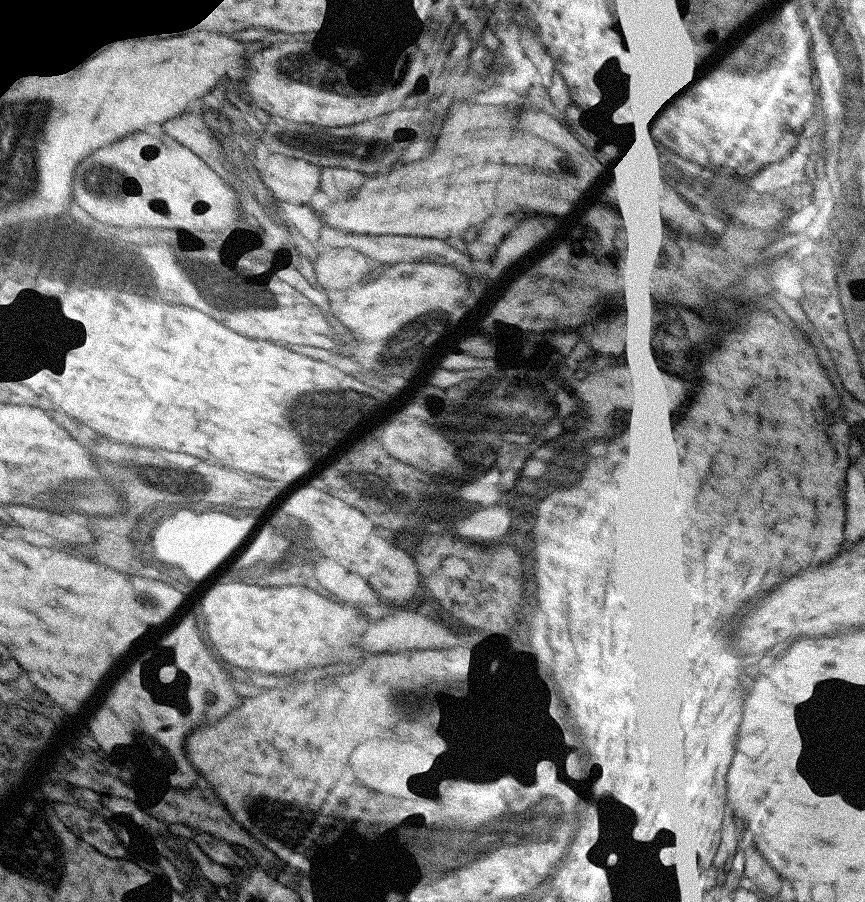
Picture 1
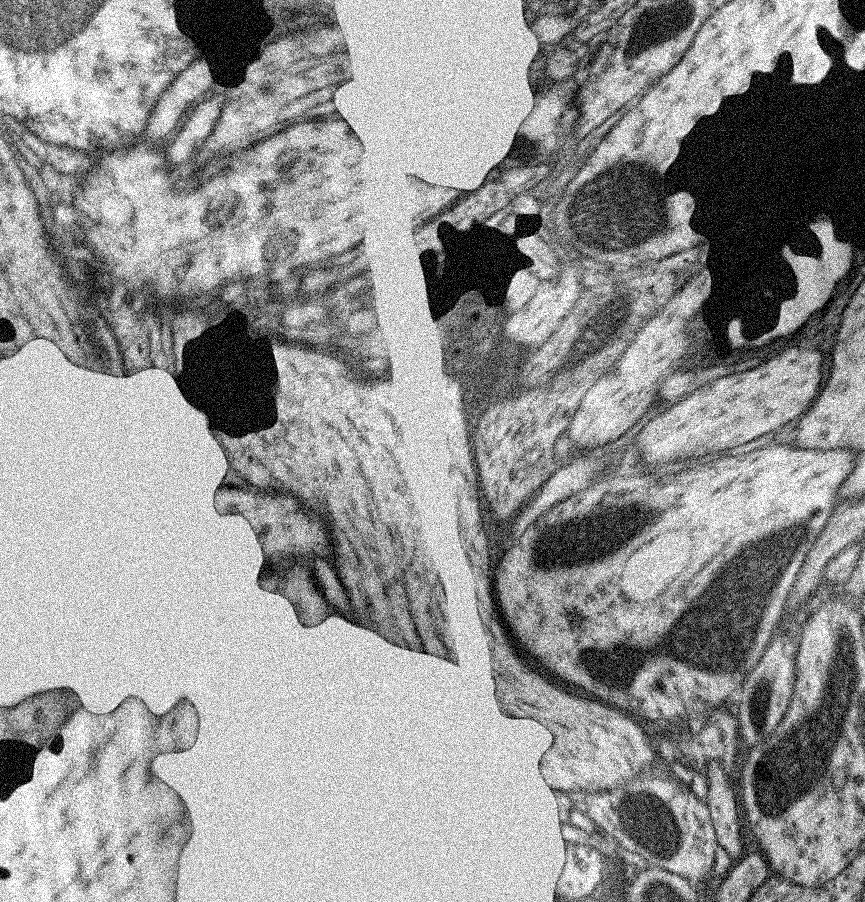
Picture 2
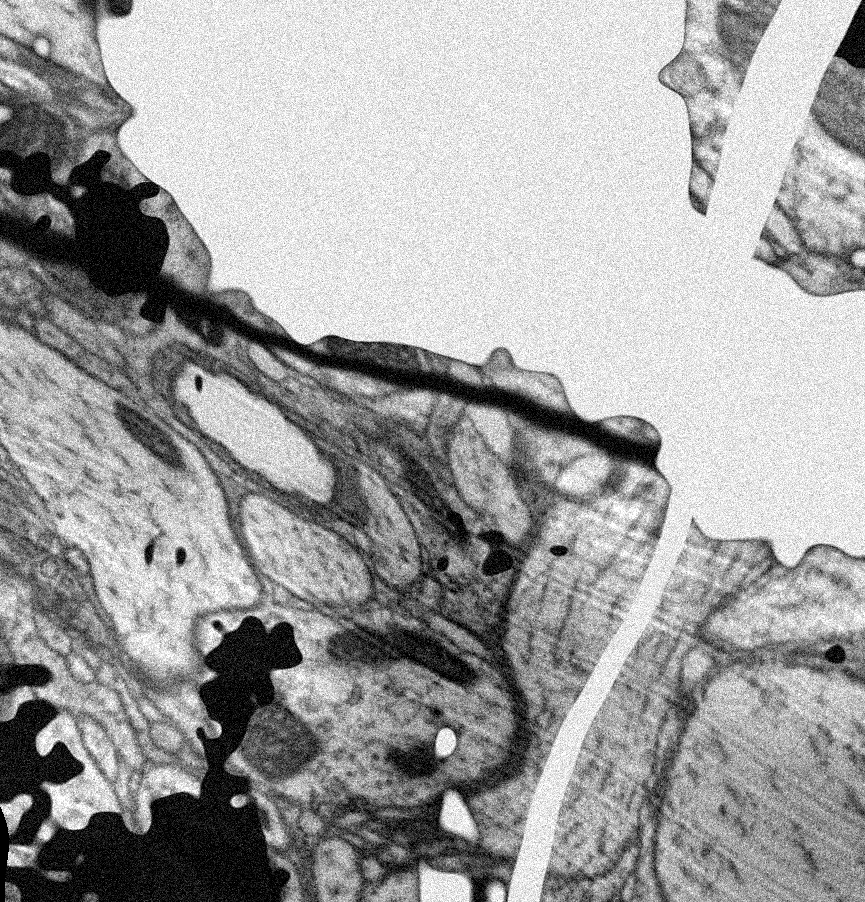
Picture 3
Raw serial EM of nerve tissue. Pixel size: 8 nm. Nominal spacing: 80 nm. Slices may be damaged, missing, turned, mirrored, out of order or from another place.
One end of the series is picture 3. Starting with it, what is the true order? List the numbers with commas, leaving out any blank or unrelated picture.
3, 2, 1

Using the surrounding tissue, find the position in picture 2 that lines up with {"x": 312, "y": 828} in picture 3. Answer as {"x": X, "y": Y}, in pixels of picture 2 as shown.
{"x": 719, "y": 739}

